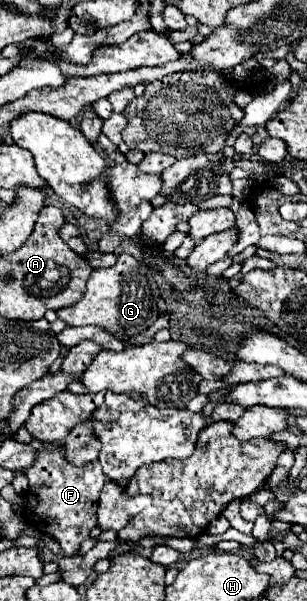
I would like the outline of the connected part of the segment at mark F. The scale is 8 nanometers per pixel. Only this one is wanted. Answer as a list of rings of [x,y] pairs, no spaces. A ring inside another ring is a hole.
[[[64,447],[58,451],[38,451],[38,461],[26,469],[30,487],[24,495],[24,519],[30,527],[52,537],[60,545],[62,553],[70,557],[96,527],[96,503],[98,493],[106,483],[106,475],[102,473],[102,465],[98,465],[98,461],[84,467],[66,463],[62,449]]]

